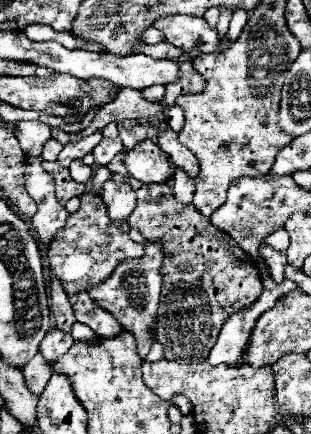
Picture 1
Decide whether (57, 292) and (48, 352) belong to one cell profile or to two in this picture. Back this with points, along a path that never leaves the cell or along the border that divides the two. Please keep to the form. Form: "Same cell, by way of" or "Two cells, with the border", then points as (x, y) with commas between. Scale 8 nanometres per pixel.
Two cells, with the border (52, 327), (54, 329), (61, 330), (61, 332), (71, 333)

